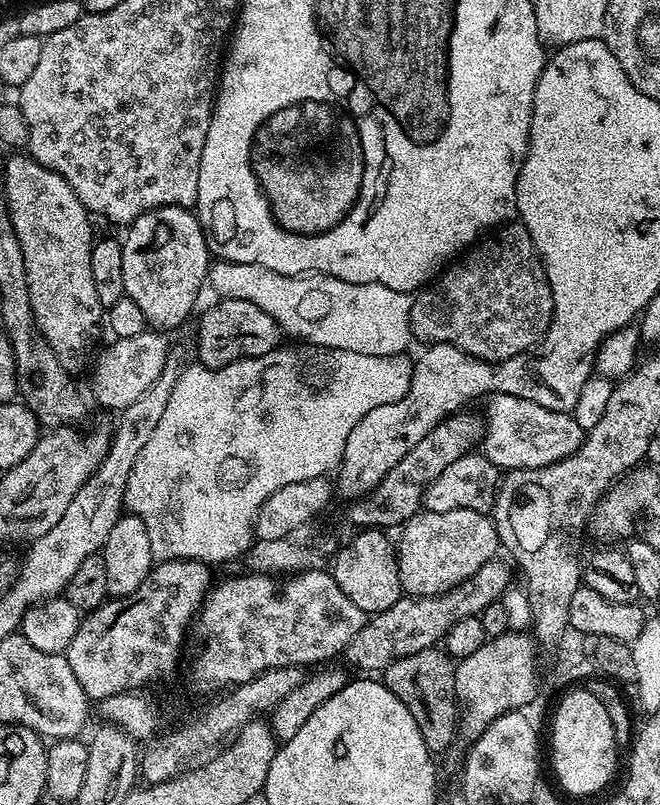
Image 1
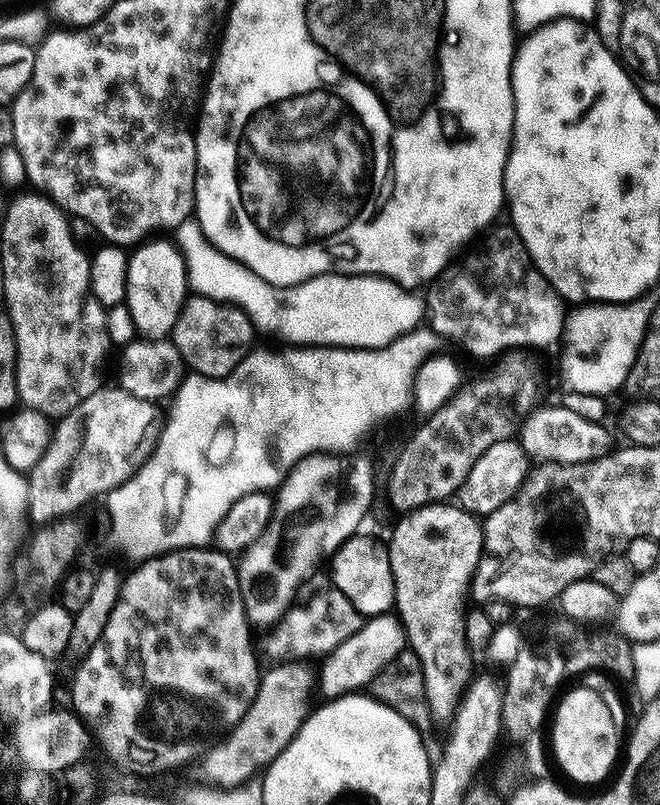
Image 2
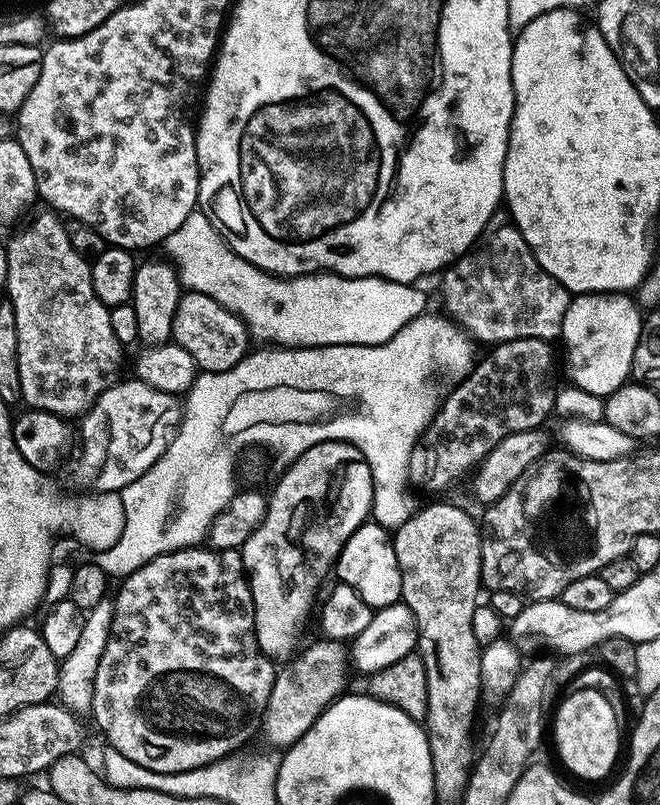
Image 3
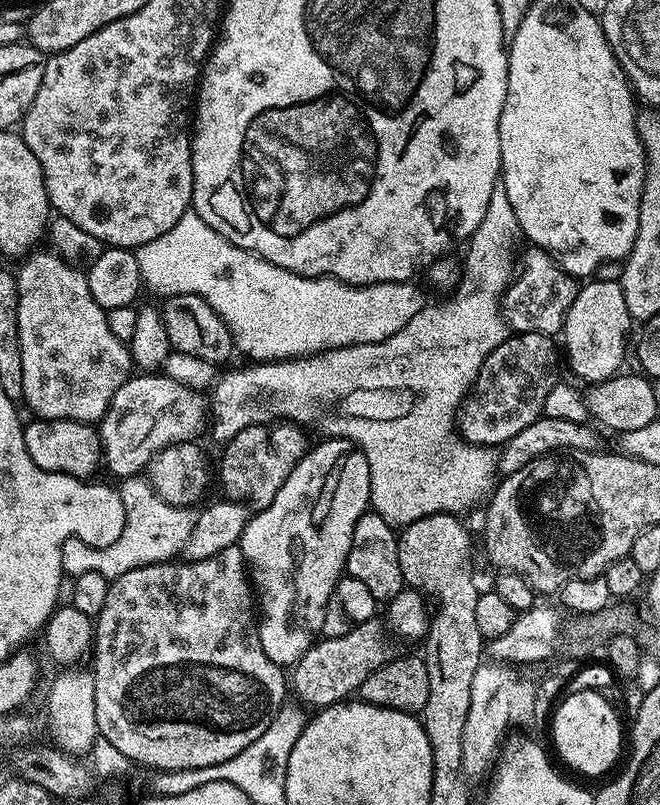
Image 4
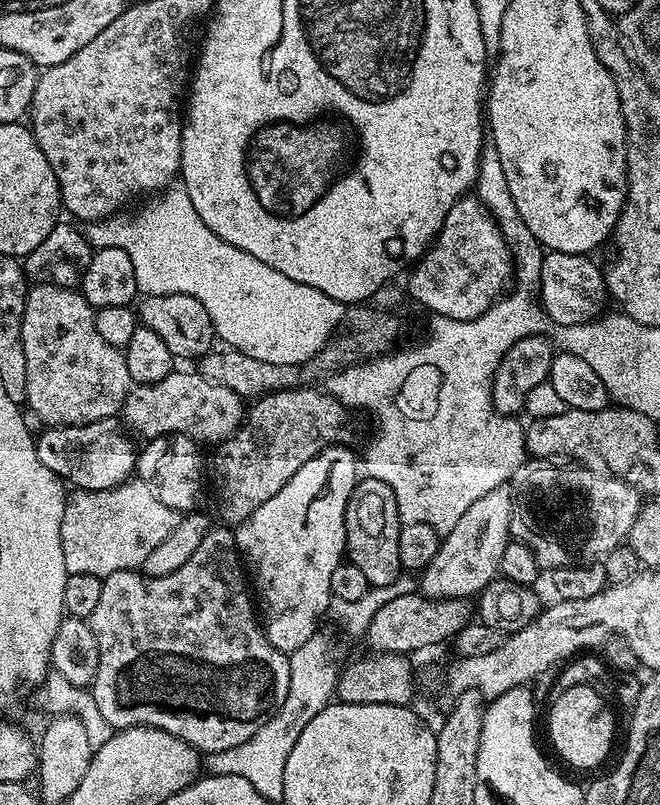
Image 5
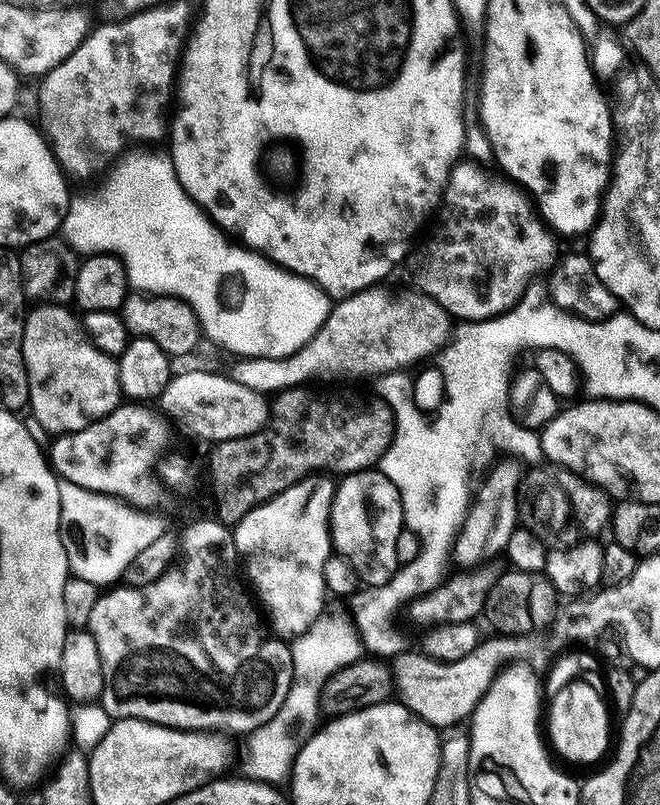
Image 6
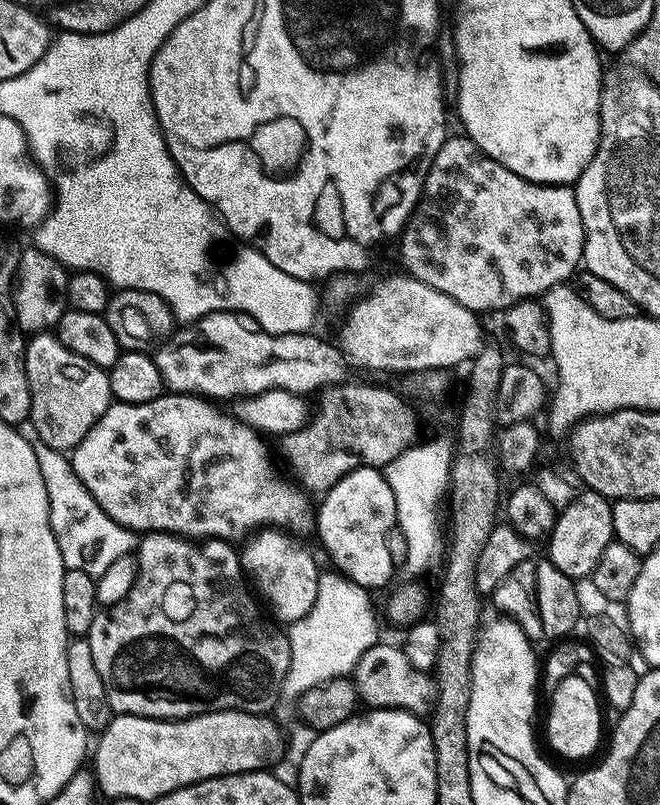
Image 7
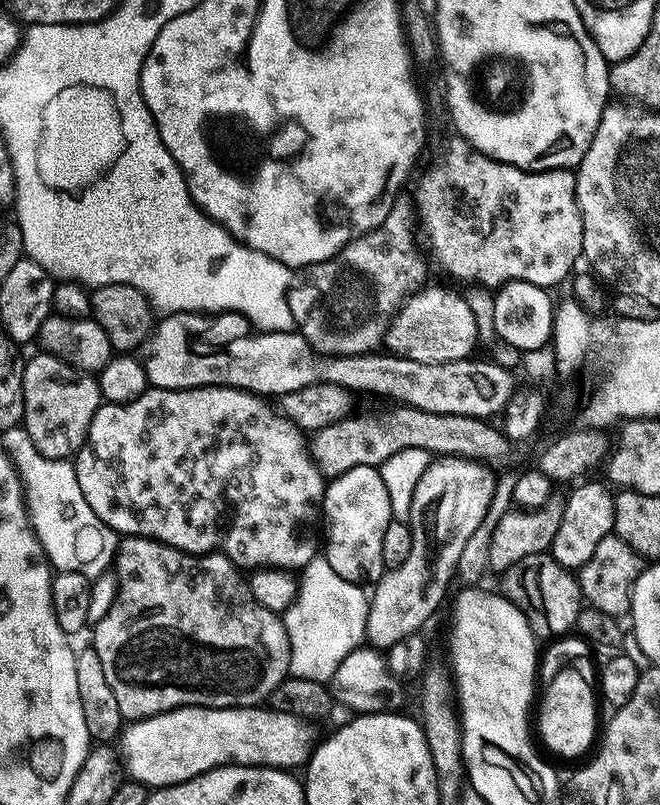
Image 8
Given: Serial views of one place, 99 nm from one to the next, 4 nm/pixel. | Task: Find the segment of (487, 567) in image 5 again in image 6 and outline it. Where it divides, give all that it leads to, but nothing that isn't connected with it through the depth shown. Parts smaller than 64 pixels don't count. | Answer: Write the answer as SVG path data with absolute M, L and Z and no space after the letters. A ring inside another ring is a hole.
M515 458L500 460L488 472L484 485L471 497L470 507L464 515L464 524L460 527L460 533L456 535L456 542L452 545L452 560L460 563L461 569L475 568L477 564L485 563L494 558L497 553L503 553L510 539L510 534L518 526L518 513L520 510L520 498L522 495L522 484L520 479L526 471L525 465Z

